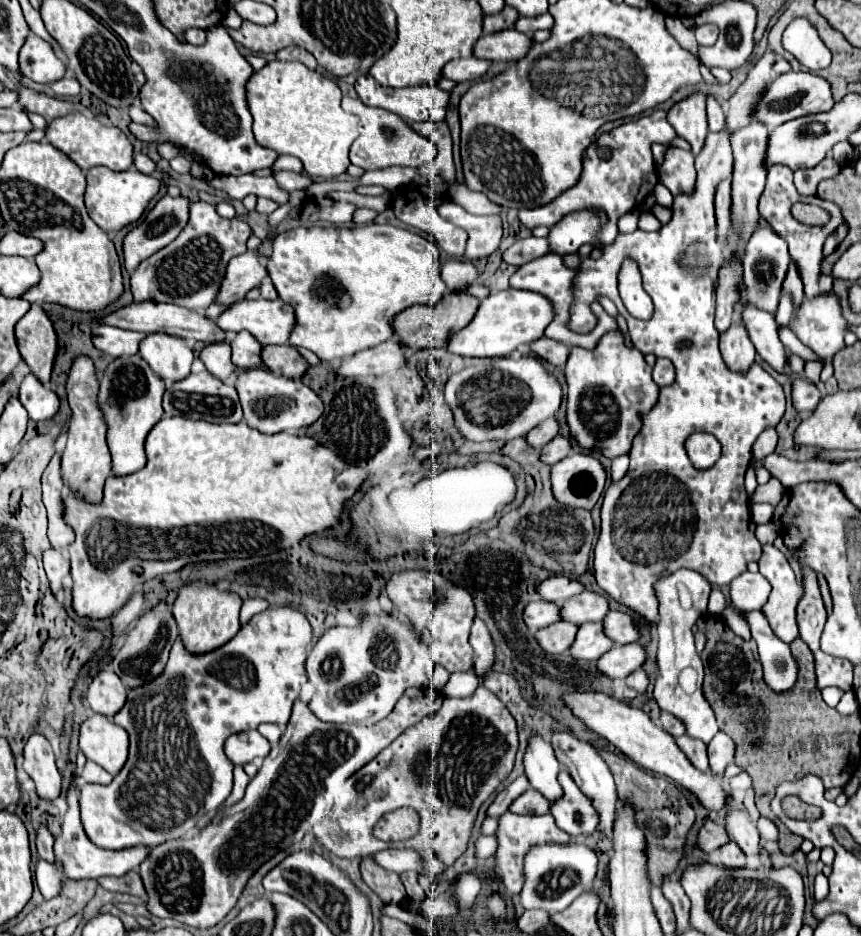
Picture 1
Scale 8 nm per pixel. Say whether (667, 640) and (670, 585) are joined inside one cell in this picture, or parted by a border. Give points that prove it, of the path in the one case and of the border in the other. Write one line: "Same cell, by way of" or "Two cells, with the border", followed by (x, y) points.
Same cell, by way of (664, 629)

